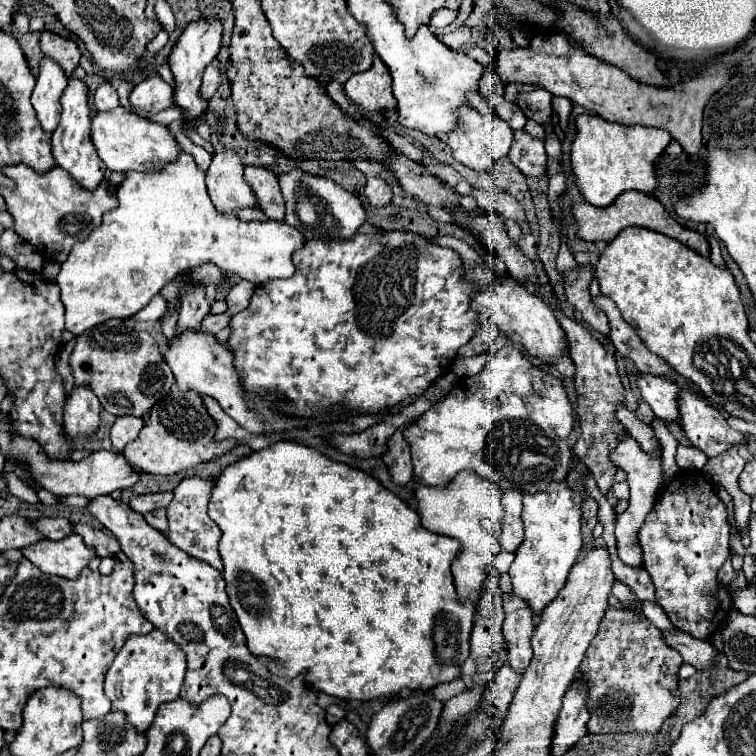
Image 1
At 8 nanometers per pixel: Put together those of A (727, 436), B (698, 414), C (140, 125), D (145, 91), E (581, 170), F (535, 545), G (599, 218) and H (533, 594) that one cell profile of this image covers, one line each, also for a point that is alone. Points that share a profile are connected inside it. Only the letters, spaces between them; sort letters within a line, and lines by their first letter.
A B
C
D
E
F H
G

